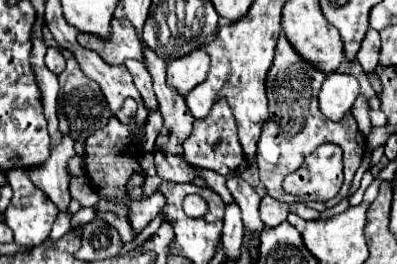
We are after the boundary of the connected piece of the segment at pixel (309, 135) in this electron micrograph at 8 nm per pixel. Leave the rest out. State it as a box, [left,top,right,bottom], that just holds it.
[256,34,366,212]

